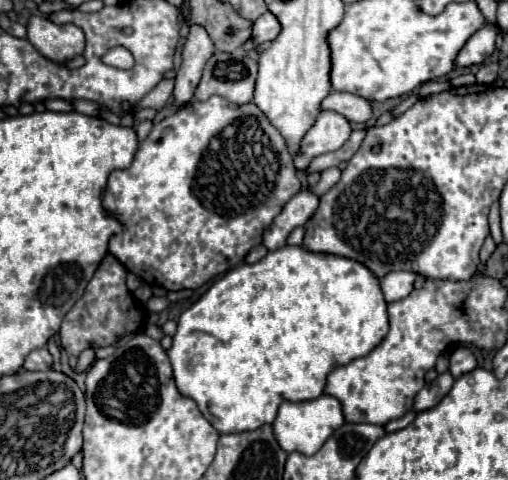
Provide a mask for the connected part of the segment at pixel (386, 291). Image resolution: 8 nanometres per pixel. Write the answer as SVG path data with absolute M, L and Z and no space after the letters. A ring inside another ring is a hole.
M393 271L393 273L387 273L381 281L381 291L383 291L383 297L387 303L393 303L393 301L401 301L405 299L411 291L413 291L413 281L415 281L415 273L409 273L409 271Z

